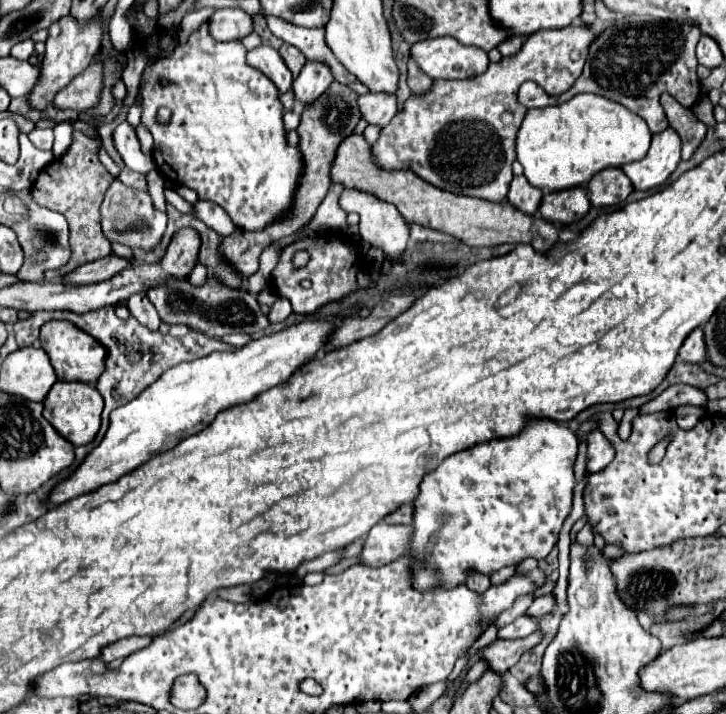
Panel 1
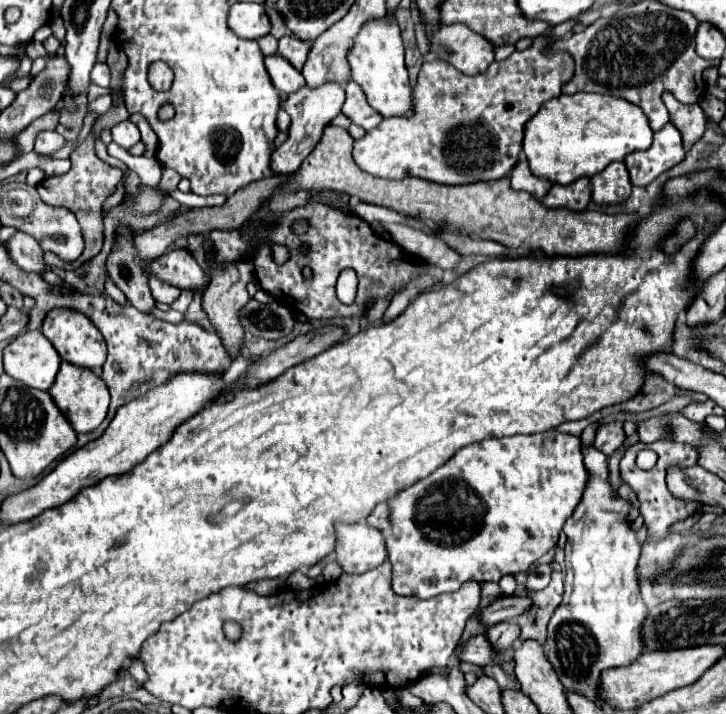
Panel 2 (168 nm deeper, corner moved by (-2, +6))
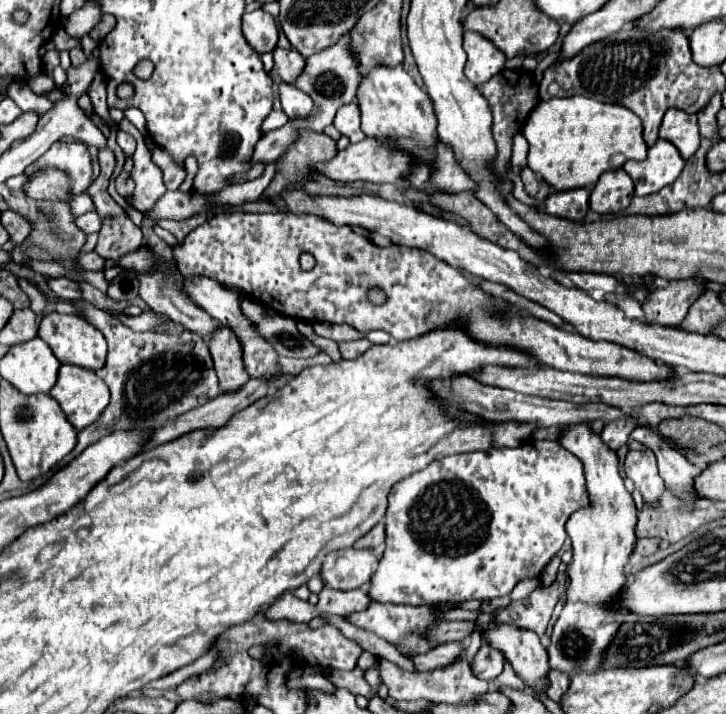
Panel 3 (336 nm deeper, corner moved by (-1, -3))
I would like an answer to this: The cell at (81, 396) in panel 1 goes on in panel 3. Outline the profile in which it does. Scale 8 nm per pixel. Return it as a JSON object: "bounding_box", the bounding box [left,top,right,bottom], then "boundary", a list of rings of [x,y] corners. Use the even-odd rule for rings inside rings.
{"bounding_box":[50,364,108,430],"boundary":[[[62,364],[50,396],[66,412],[70,424],[82,430],[98,420],[108,406],[108,386],[92,370]]]}

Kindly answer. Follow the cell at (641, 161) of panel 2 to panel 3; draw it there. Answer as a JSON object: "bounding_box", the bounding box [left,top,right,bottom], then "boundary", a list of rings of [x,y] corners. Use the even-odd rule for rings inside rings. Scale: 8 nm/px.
{"bounding_box":[622,140,684,196],"boundary":[[[658,140],[654,146],[648,148],[646,160],[628,160],[622,168],[636,184],[634,194],[648,196],[672,184],[680,176],[680,172],[684,170],[684,158],[678,154],[674,144]]]}

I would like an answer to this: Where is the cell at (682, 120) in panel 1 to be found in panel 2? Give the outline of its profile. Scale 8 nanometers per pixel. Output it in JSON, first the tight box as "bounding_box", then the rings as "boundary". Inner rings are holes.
{"bounding_box":[663,91,707,149],"boundary":[[[669,91],[663,93],[663,103],[669,109],[671,115],[671,123],[679,129],[681,137],[683,137],[683,149],[691,149],[691,145],[705,133],[707,129],[707,117],[703,113],[703,109],[695,103],[695,105],[685,105],[679,103]]]}

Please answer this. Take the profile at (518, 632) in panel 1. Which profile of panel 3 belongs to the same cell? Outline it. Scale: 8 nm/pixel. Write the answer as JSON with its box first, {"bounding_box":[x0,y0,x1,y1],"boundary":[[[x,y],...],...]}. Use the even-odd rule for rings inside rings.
{"bounding_box":[472,644,504,680],"boundary":[[[482,644],[478,654],[474,656],[474,662],[472,662],[472,674],[476,678],[482,678],[482,680],[494,680],[500,672],[502,672],[502,666],[504,666],[504,656],[502,652],[490,648],[488,644]]]}

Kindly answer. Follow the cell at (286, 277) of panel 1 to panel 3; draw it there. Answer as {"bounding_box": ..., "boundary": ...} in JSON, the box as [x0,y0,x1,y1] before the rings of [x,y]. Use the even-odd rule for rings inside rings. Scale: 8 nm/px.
{"bounding_box":[174,210,674,382],"boundary":[[[230,210],[230,212],[218,212],[210,222],[198,226],[196,230],[192,230],[184,240],[182,244],[178,244],[174,250],[174,260],[176,260],[176,266],[180,266],[180,274],[184,278],[188,276],[208,276],[208,278],[214,278],[216,282],[220,282],[222,286],[228,286],[228,288],[238,288],[240,294],[248,296],[248,298],[254,298],[254,302],[262,304],[262,306],[268,306],[272,308],[274,312],[282,314],[282,316],[288,316],[288,318],[294,318],[294,320],[308,320],[308,322],[332,322],[332,324],[350,324],[352,328],[356,328],[358,332],[366,334],[366,332],[372,332],[372,330],[384,330],[388,334],[392,334],[396,340],[412,340],[412,338],[418,338],[422,334],[428,334],[430,330],[440,330],[440,328],[446,328],[446,326],[462,326],[462,330],[466,330],[466,334],[470,334],[470,338],[478,338],[478,342],[490,342],[490,346],[498,346],[498,342],[510,342],[510,346],[522,346],[522,350],[530,350],[530,354],[534,354],[534,358],[538,358],[538,362],[542,362],[544,366],[550,366],[550,368],[556,368],[556,370],[568,370],[568,372],[578,372],[578,374],[590,374],[590,376],[618,376],[618,378],[628,378],[628,380],[638,380],[638,382],[650,382],[654,378],[672,378],[674,372],[670,366],[662,364],[658,366],[658,362],[650,360],[650,358],[644,358],[642,354],[630,350],[630,348],[624,348],[620,344],[612,344],[612,342],[592,342],[592,340],[586,340],[584,336],[580,334],[574,334],[574,332],[566,332],[562,328],[556,328],[554,324],[550,322],[544,322],[544,320],[538,320],[538,318],[532,318],[532,316],[522,316],[518,310],[514,310],[512,304],[504,302],[504,300],[496,300],[492,298],[490,294],[486,294],[482,288],[478,288],[476,284],[472,284],[460,270],[452,268],[450,264],[442,262],[440,258],[432,256],[430,252],[426,250],[418,250],[418,248],[410,248],[410,246],[398,246],[398,244],[390,244],[386,248],[380,248],[376,244],[372,244],[368,238],[360,236],[360,234],[354,234],[350,226],[334,226],[322,218],[316,218],[316,216],[296,216],[296,214],[284,214],[284,212],[276,212],[276,214],[252,214],[252,212],[236,212],[236,210]],[[300,254],[312,254],[314,260],[316,260],[316,266],[312,270],[302,270],[300,268]],[[372,288],[380,288],[384,290],[386,294],[386,302],[382,306],[376,306],[368,300],[368,290]]]}

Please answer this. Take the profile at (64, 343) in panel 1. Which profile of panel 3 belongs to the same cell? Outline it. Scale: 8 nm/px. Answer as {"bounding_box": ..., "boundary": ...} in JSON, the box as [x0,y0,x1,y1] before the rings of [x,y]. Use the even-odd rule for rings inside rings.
{"bounding_box":[38,312,106,370],"boundary":[[[58,312],[46,314],[40,322],[38,336],[52,348],[54,356],[62,364],[76,364],[88,370],[98,370],[106,362],[106,338],[78,314],[58,314]]]}

